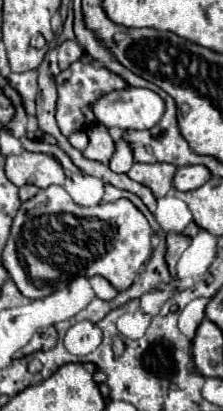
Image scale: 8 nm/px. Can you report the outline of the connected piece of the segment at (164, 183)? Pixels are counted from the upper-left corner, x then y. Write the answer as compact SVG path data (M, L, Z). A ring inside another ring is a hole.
M134 163L128 171L128 177L146 185L156 199L164 197L172 187L176 167L174 165L146 165L146 163Z

